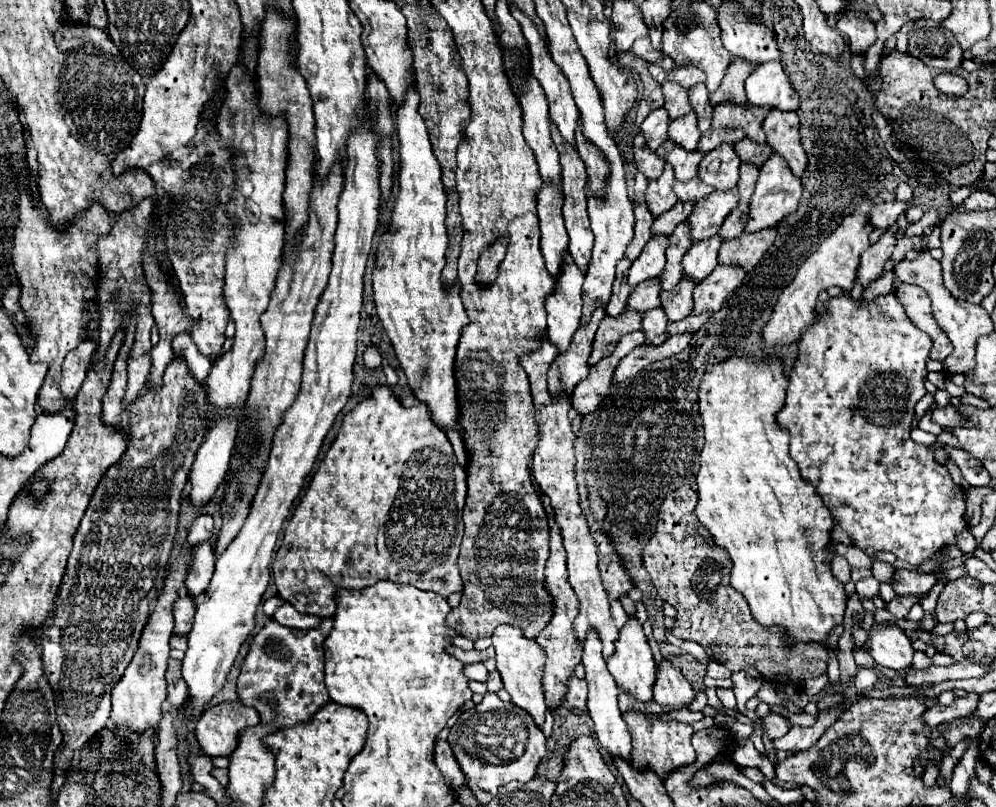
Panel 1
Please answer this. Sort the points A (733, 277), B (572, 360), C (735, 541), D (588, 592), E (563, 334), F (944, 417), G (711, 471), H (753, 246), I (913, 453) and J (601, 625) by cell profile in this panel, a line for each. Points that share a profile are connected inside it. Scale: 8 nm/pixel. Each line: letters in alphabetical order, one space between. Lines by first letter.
A
B
C G
D J
E
F
H
I

